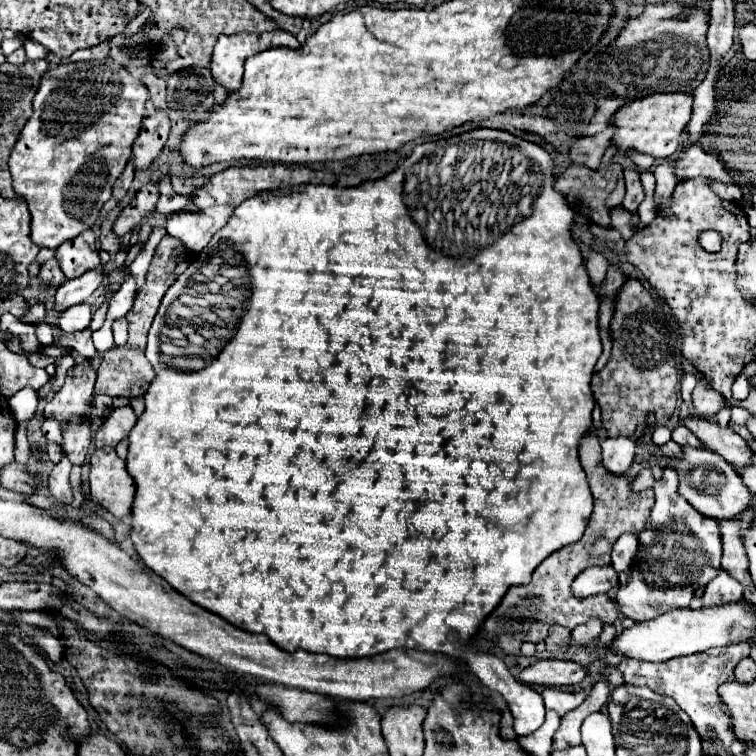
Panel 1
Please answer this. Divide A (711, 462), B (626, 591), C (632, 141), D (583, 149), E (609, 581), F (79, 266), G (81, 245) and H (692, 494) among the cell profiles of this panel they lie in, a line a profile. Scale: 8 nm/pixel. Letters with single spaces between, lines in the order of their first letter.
A H
B
C
D
E
F G

